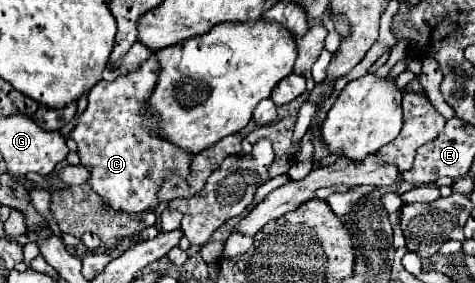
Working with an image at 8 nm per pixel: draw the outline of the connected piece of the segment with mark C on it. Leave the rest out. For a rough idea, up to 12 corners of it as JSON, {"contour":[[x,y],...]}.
{"contour":[[159,64],[89,92],[71,132],[87,184],[145,212],[191,156],[141,128]]}

